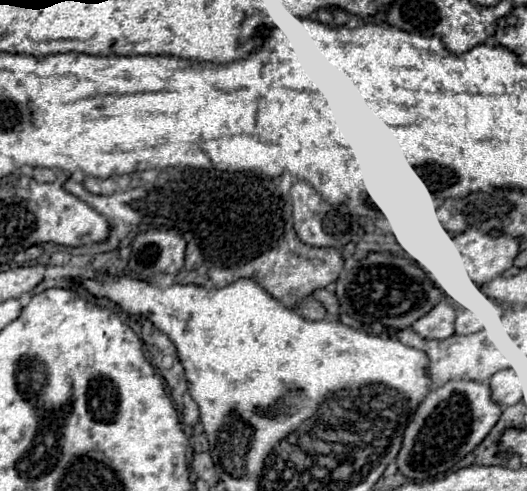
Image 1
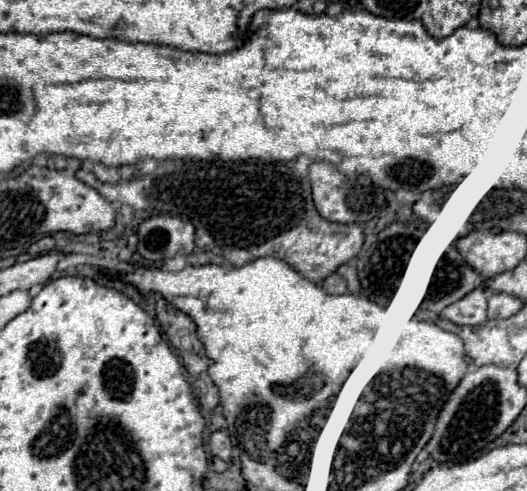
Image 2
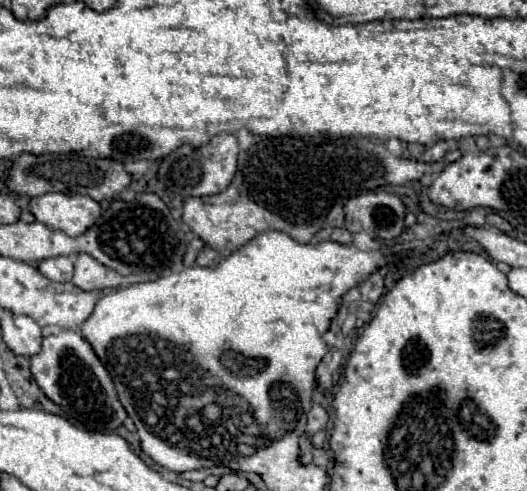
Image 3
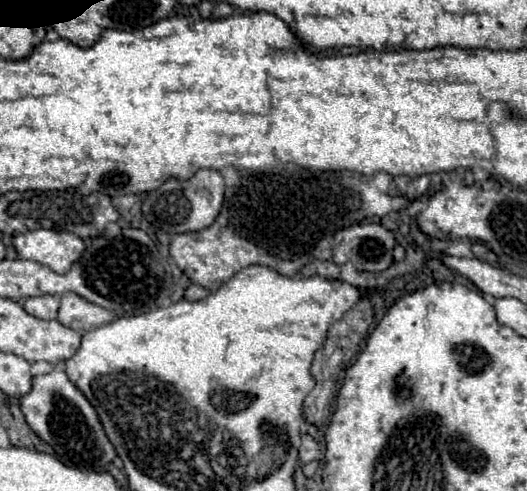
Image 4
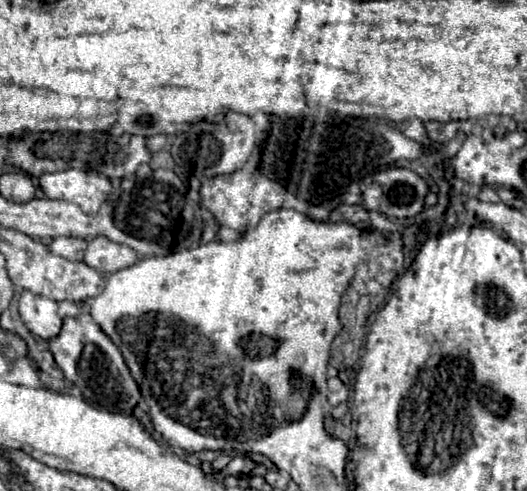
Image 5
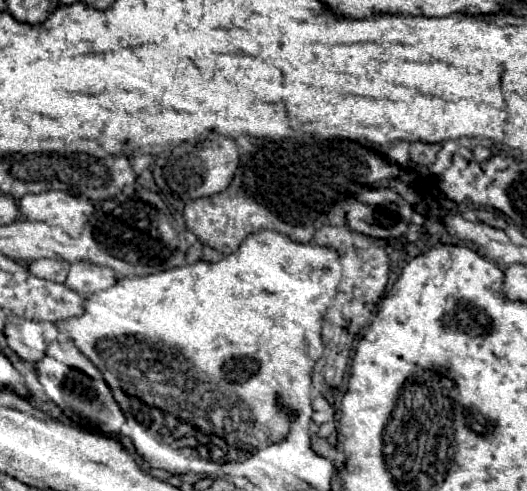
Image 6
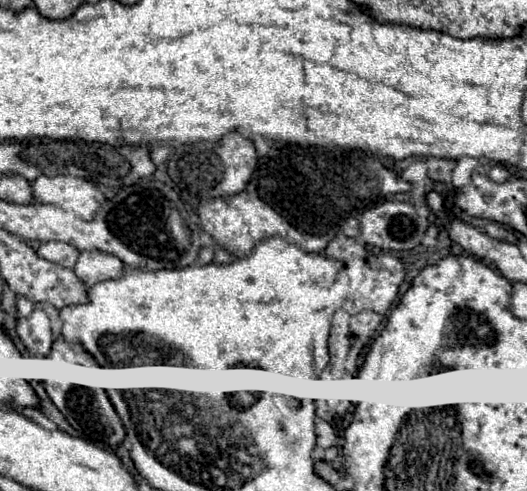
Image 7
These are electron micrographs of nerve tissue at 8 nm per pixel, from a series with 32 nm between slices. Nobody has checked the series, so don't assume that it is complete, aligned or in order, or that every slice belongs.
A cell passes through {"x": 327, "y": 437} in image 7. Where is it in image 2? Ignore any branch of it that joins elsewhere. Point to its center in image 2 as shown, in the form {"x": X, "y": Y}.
{"x": 218, "y": 443}

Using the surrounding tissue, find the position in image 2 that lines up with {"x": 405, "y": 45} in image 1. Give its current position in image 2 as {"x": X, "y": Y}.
{"x": 385, "y": 32}

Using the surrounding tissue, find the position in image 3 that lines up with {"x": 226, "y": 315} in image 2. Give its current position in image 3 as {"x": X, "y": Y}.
{"x": 312, "y": 291}

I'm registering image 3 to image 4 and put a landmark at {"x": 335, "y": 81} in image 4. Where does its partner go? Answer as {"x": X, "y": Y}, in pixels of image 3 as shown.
{"x": 351, "y": 47}

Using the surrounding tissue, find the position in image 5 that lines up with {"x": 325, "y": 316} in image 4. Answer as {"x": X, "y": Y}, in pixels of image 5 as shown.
{"x": 354, "y": 261}

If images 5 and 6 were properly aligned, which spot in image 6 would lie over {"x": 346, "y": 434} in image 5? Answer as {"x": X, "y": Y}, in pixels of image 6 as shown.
{"x": 330, "y": 455}

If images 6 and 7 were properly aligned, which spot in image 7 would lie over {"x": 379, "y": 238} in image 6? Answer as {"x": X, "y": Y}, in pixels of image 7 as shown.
{"x": 391, "y": 250}

